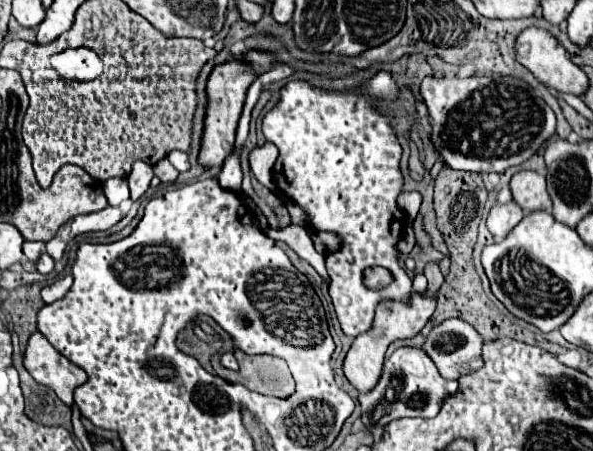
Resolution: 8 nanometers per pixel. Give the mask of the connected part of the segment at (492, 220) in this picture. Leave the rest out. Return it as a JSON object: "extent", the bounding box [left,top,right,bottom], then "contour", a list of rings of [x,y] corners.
{"extent":[487,201,525,241],"contour":[[[515,201],[505,205],[495,205],[487,217],[487,229],[493,233],[497,241],[501,241],[523,219],[523,215],[525,213],[521,211],[521,207],[517,207]]]}

